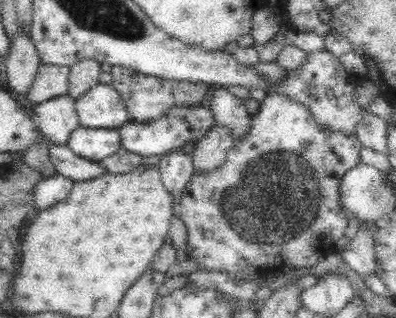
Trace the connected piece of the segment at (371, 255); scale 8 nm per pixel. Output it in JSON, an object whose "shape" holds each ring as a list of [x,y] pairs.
{"shape":[[[363,223],[355,236],[350,240],[349,245],[343,252],[341,252],[341,256],[343,260],[359,274],[359,276],[363,277],[363,280],[366,280],[367,277],[371,273],[376,272],[376,252],[374,249],[374,232],[375,225],[369,225],[367,223]]]}

